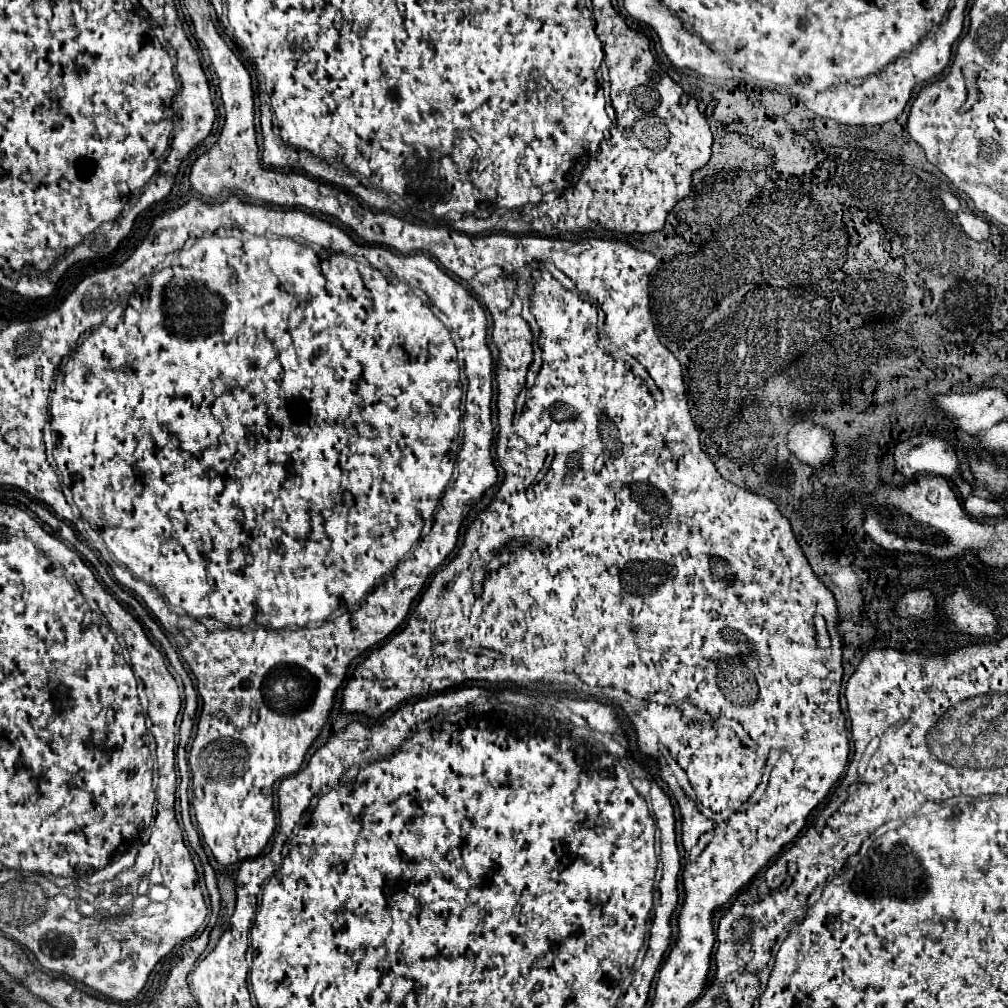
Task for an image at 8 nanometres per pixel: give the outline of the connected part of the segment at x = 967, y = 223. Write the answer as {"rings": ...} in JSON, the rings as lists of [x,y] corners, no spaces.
{"rings":[[[960,213],[958,221],[962,225],[962,231],[970,239],[974,239],[974,241],[986,241],[990,237],[990,225],[982,217],[978,217],[974,213]]]}

